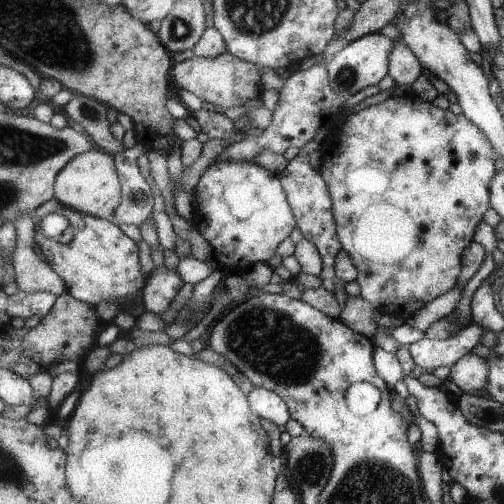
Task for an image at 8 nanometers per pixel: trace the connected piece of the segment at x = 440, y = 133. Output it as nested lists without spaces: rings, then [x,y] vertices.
[[[411,92],[405,93],[403,96],[393,96],[353,112],[347,116],[341,126],[331,130],[335,131],[332,144],[329,144],[331,151],[321,154],[319,172],[327,181],[333,198],[333,210],[339,240],[359,270],[358,281],[362,288],[361,297],[367,302],[371,302],[380,313],[391,314],[404,322],[407,318],[411,318],[414,312],[427,306],[431,300],[435,300],[437,296],[445,294],[457,286],[457,280],[459,280],[463,270],[465,250],[471,246],[473,236],[477,232],[477,225],[483,220],[483,214],[492,206],[491,180],[495,176],[497,152],[495,152],[491,140],[487,138],[487,134],[479,126],[475,126],[465,115],[453,114],[448,109],[438,108],[432,102],[425,101]]]

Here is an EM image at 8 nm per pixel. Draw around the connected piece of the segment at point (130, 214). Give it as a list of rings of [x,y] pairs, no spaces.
[[[137,141],[134,147],[114,156],[122,180],[122,203],[117,207],[113,218],[119,224],[135,224],[139,227],[152,216],[156,206],[153,190],[137,165],[139,156],[145,152],[147,147],[141,141]]]

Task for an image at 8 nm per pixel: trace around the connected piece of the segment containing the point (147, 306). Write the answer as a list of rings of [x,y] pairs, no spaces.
[[[165,264],[154,268],[143,288],[143,309],[157,314],[165,312],[182,284],[178,271],[170,270]]]

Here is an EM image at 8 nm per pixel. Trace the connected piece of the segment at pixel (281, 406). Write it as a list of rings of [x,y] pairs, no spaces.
[[[256,386],[249,394],[251,408],[261,419],[269,419],[283,427],[292,418],[289,405],[278,392]]]

